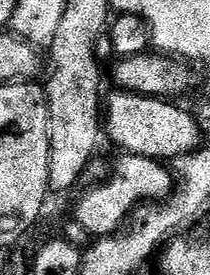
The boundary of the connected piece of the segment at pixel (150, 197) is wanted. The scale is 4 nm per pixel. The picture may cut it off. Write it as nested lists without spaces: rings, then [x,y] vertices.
[[[129,153],[121,157],[105,181],[87,186],[74,203],[73,222],[84,225],[92,237],[114,234],[129,220],[135,207],[147,201],[165,201],[174,193],[176,176],[165,162]]]

